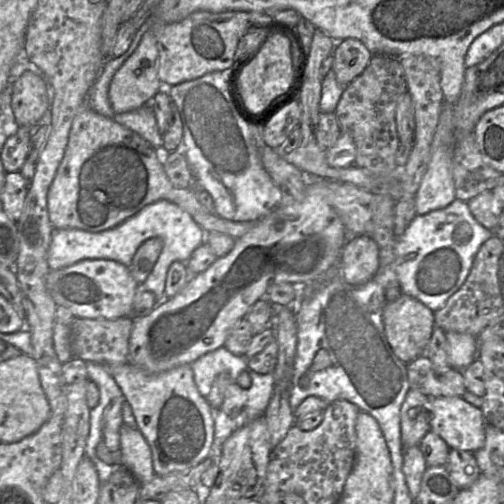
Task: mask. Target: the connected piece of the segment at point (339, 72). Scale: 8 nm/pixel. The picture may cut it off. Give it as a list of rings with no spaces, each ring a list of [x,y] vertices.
[[[346,38],[337,41],[332,51],[331,70],[337,81],[347,86],[364,71],[372,55],[372,52],[358,39]]]

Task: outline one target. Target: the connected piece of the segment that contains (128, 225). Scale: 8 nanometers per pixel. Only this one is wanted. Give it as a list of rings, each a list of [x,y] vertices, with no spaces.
[[[159,200],[146,205],[123,223],[102,232],[92,233],[79,229],[55,229],[48,251],[48,265],[51,270],[57,270],[82,260],[110,259],[129,268],[138,248],[151,238],[161,239],[163,247],[151,273],[141,285],[141,288],[152,292],[159,303],[166,298],[164,293],[165,282],[170,265],[175,261],[185,263],[192,252],[205,242],[206,238],[205,231],[188,212],[167,200]]]

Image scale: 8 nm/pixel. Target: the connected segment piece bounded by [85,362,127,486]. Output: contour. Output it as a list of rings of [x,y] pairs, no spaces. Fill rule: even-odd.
[[[87,362],[88,379],[97,384],[100,390],[98,405],[90,411],[90,431],[85,447],[85,457],[89,458],[96,467],[101,486],[121,465],[110,465],[101,461],[96,455],[96,447],[103,443],[111,452],[120,450],[120,428],[124,424],[122,405],[127,402],[120,387],[108,369],[100,364]]]

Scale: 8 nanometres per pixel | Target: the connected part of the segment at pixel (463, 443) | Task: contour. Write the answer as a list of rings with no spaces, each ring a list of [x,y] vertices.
[[[460,396],[430,398],[430,430],[438,434],[450,449],[474,453],[485,444],[486,421],[481,408],[468,403]]]

